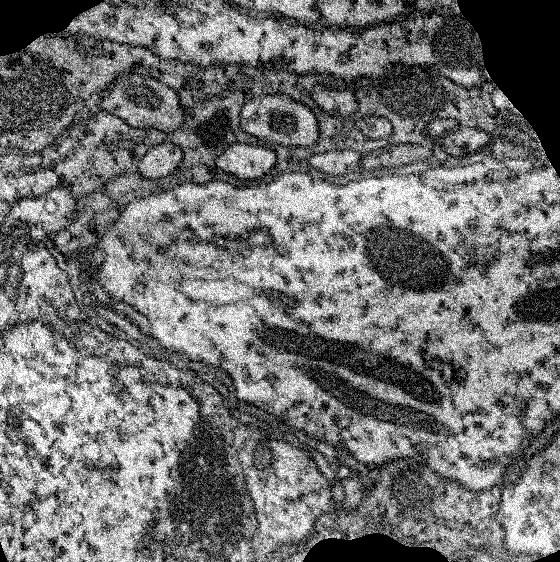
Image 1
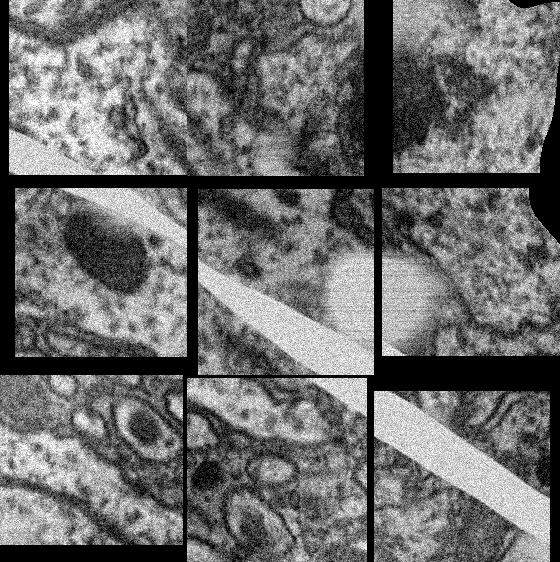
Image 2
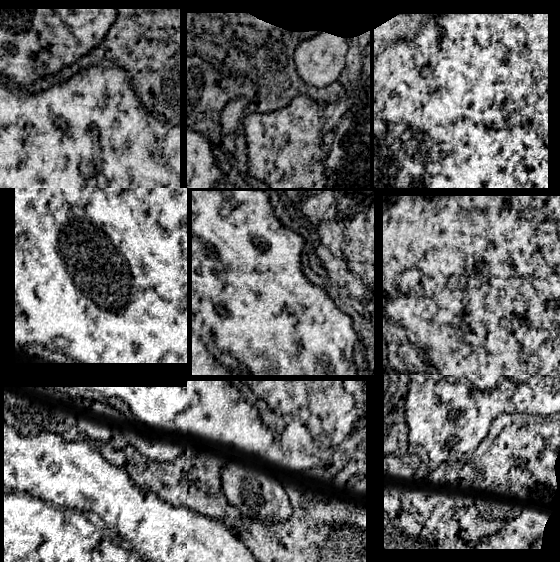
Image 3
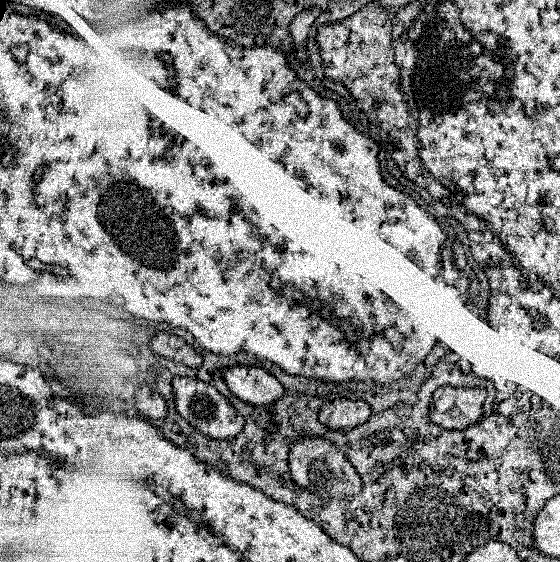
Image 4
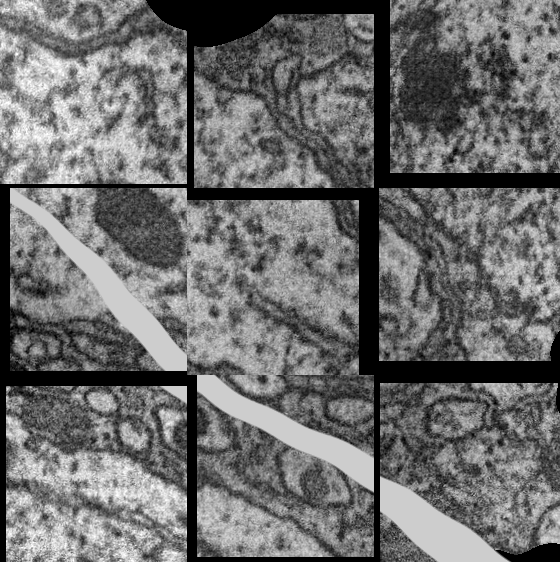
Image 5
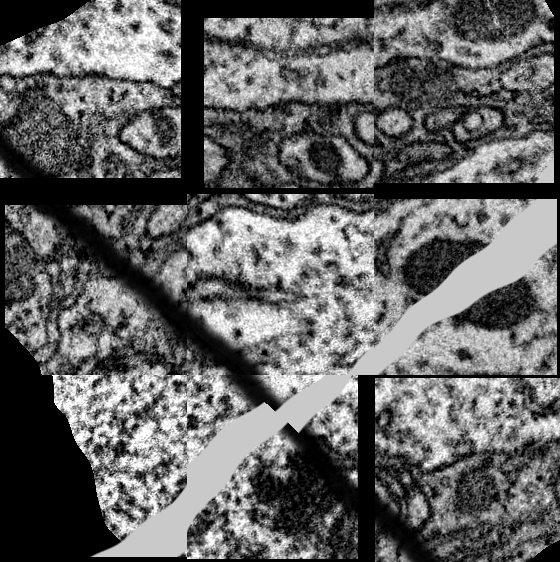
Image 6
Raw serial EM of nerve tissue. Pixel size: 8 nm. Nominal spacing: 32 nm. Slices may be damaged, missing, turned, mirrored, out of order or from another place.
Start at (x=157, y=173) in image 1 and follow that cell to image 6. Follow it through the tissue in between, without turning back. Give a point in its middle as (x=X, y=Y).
(x=170, y=214)

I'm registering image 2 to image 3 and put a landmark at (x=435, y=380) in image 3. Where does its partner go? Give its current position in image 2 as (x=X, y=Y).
(x=459, y=325)

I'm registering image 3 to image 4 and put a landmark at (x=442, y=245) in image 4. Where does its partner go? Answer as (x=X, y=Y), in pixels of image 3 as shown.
(x=355, y=350)

